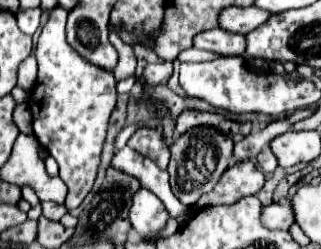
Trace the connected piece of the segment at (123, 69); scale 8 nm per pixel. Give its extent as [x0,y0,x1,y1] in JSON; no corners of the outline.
[110,34,136,80]

